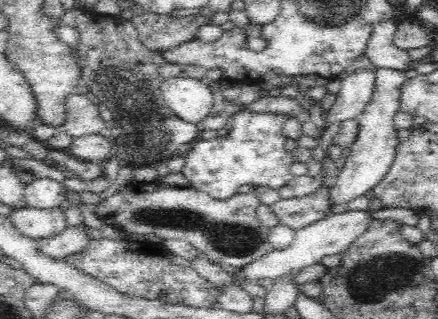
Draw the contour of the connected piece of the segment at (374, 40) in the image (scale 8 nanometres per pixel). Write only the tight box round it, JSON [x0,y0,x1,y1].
[364,19,417,71]

